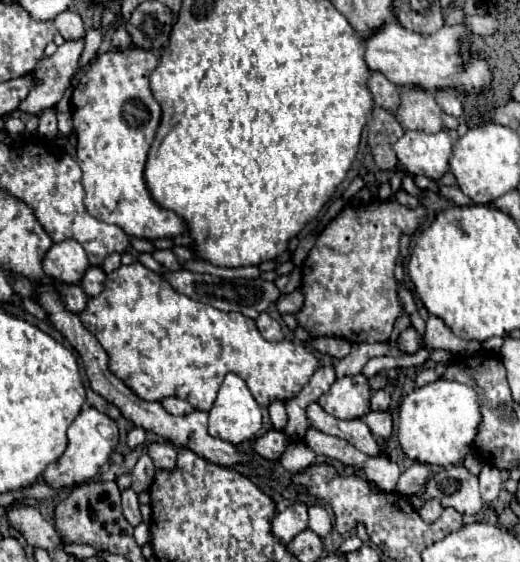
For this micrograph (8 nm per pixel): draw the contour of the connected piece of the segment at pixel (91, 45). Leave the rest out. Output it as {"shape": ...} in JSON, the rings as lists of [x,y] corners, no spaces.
{"shape":[[[90,28],[86,32],[86,46],[84,46],[84,54],[80,58],[80,66],[88,64],[96,54],[98,54],[98,48],[100,48],[100,42],[102,42],[102,32],[98,28]]]}

